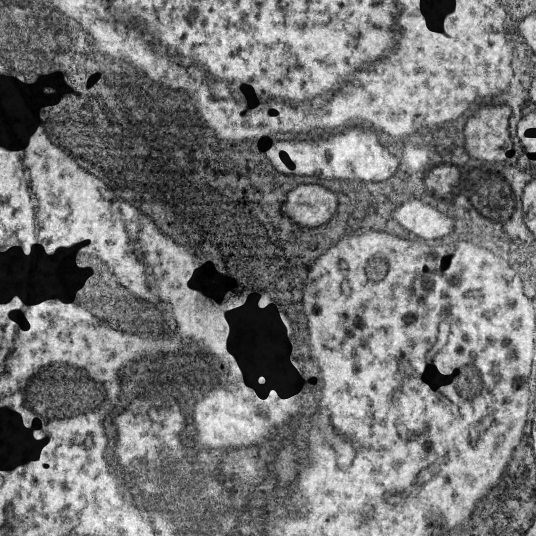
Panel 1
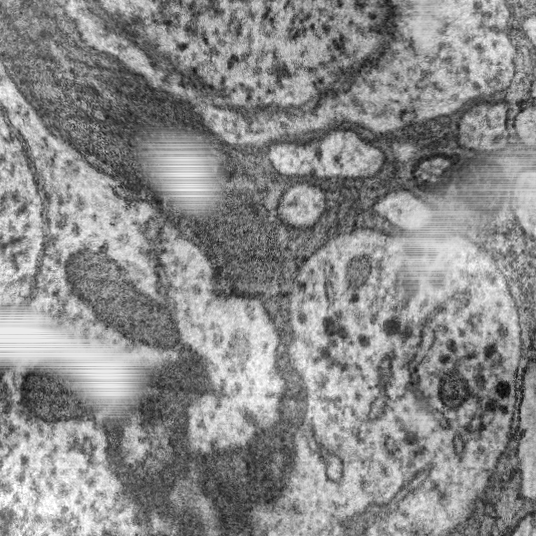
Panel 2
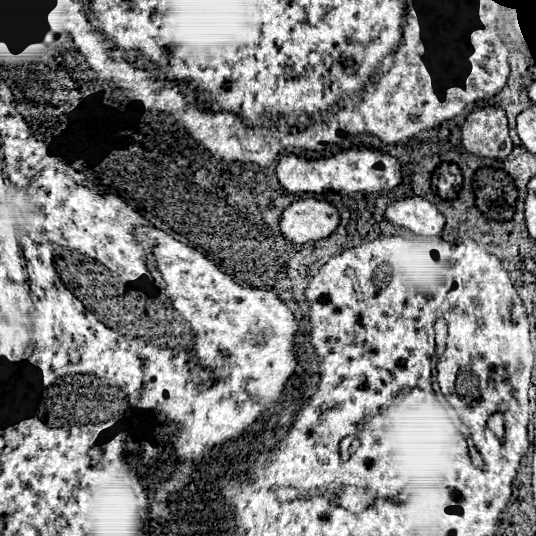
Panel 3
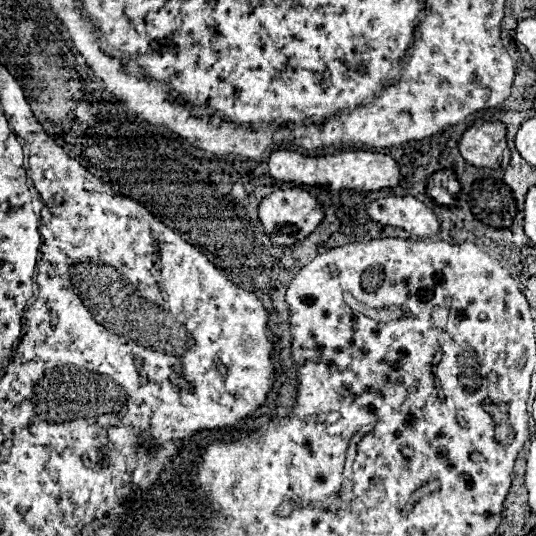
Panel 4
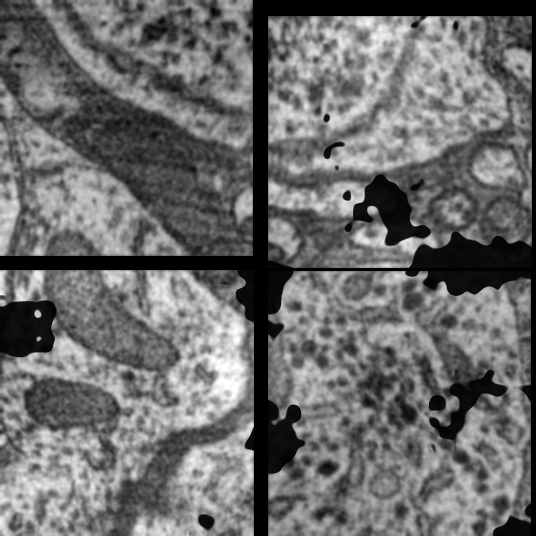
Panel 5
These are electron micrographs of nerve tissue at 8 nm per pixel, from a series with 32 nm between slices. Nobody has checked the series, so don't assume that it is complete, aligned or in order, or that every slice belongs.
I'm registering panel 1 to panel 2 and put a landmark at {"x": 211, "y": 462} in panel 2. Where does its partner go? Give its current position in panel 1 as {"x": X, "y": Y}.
{"x": 215, "y": 454}

